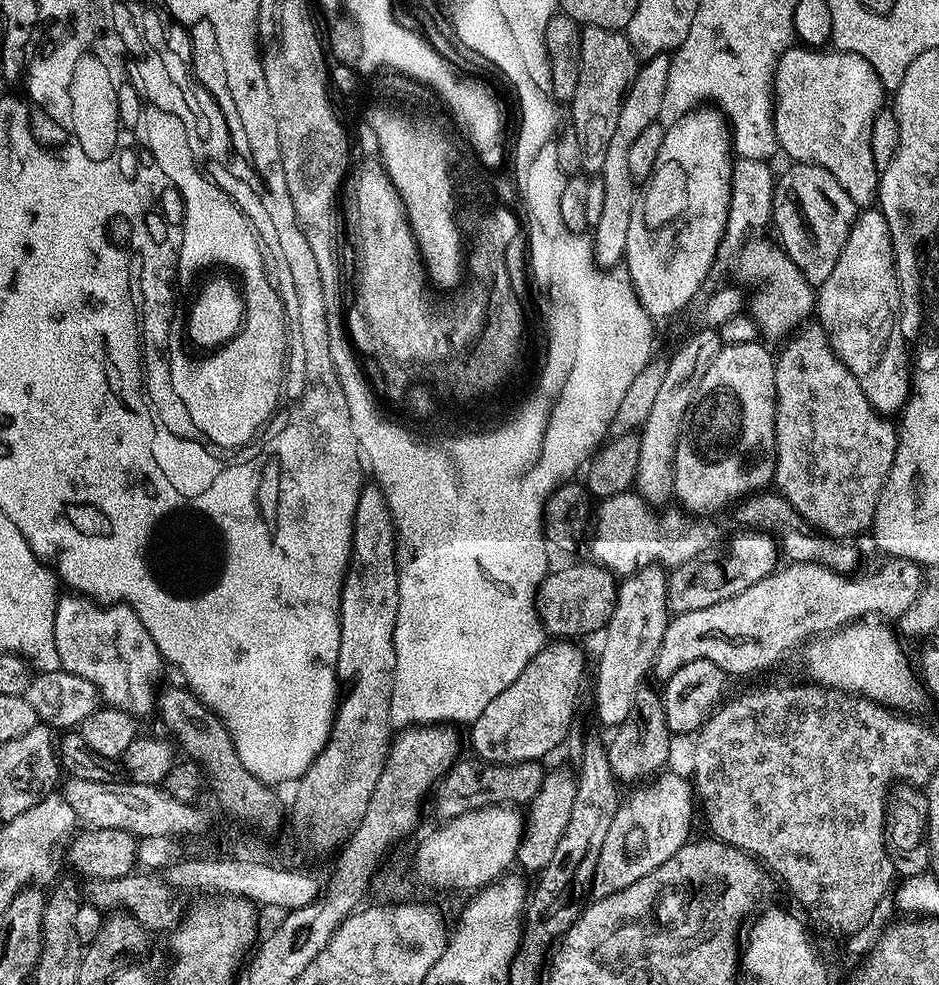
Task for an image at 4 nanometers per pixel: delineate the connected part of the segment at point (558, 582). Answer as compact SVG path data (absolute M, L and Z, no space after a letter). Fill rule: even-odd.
M595 562L588 564L572 564L569 568L560 568L549 571L544 577L544 583L540 591L536 593L536 614L540 617L544 631L552 638L576 638L572 636L584 636L587 632L599 633L612 616L616 605L617 577L607 572Z

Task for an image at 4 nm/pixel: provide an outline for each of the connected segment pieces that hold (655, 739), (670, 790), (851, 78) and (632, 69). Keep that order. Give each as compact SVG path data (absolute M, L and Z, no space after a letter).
M649 686L642 687L637 694L635 711L611 734L612 741L607 741L606 744L610 770L621 785L632 784L643 776L655 777L665 767L663 764L672 752L673 740L668 731L668 724L664 721L664 705L657 689L655 692Z
M659 773L647 783L650 785L641 790L640 796L625 797L621 801L602 844L598 865L595 866L590 889L593 899L609 897L648 877L669 861L684 844L689 843L692 818L696 811L694 788L685 775L666 773Z
M793 46L780 56L776 74L772 78L772 125L780 143L779 151L798 164L817 164L834 174L838 186L850 194L857 209L867 210L877 203L880 191L881 169L874 162L874 150L870 150L870 130L876 113L885 103L886 89L880 83L874 66L853 52L813 50L811 47Z
M584 28L580 34L580 73L578 90L570 102L572 128L576 131L576 144L580 147L580 164L585 173L599 173L606 162L606 146L614 138L614 126L618 126L618 114L636 76L638 57L623 31L605 28Z

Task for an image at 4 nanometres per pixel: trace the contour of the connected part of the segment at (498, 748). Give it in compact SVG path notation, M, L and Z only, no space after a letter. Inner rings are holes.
M548 642L544 647L540 649L539 654L531 660L526 666L526 670L522 672L514 680L514 682L500 695L498 698L494 698L494 702L490 702L490 706L486 706L486 710L482 710L482 714L478 714L478 718L473 720L470 725L470 731L472 731L472 748L477 757L487 765L518 765L522 763L530 763L532 761L543 761L543 756L548 756L555 750L559 744L563 745L568 738L568 732L574 726L574 720L572 720L572 714L576 710L576 691L580 688L580 679L584 676L584 656L575 648L575 643L572 642Z

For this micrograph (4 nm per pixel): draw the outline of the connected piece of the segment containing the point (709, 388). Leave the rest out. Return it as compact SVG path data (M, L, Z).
M757 342L755 344L739 344L738 346L730 346L729 344L723 345L720 349L720 353L714 358L714 362L710 362L710 366L706 370L706 374L702 378L702 382L698 386L698 390L694 394L692 399L692 404L688 407L688 419L684 422L684 428L680 431L680 437L678 438L678 446L676 447L676 461L674 462L674 500L683 511L691 514L696 518L708 518L711 512L720 512L724 507L729 504L729 506L735 505L737 502L744 499L745 496L751 496L754 492L759 492L761 490L767 489L769 485L773 483L776 474L776 365L774 363L773 353L768 353L766 349L763 348L765 345L763 343Z

